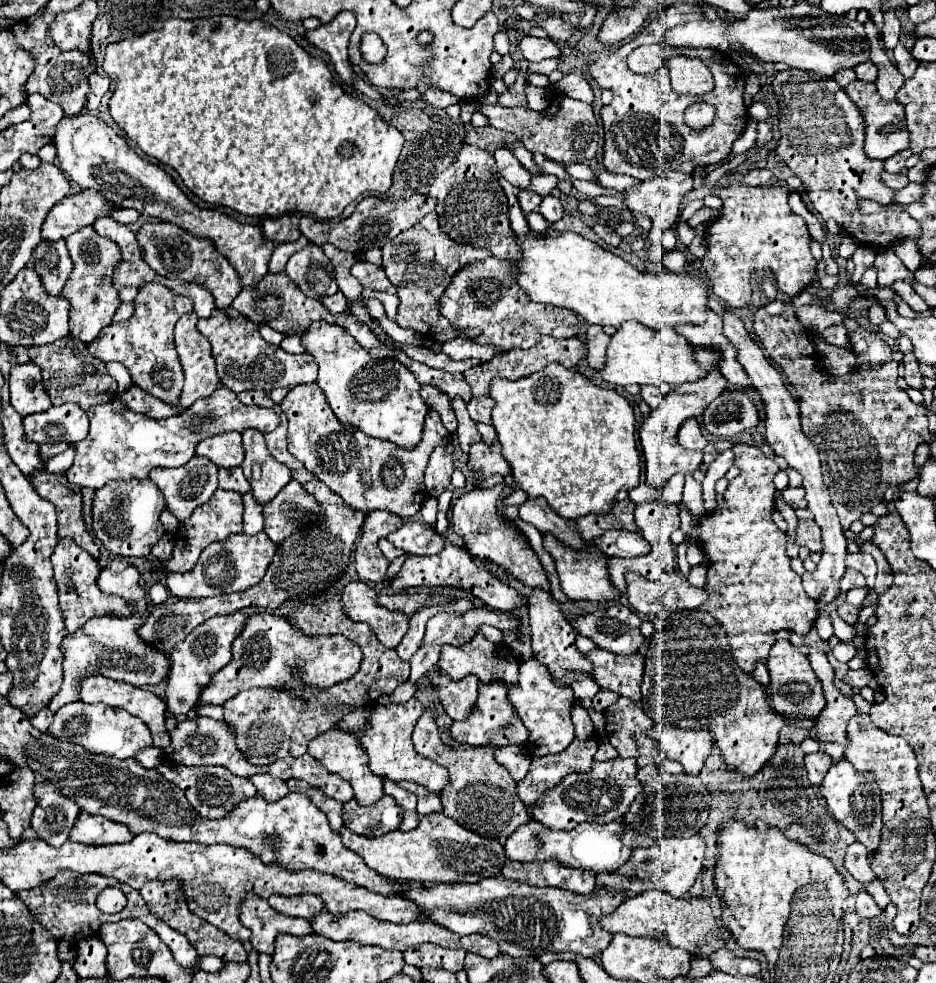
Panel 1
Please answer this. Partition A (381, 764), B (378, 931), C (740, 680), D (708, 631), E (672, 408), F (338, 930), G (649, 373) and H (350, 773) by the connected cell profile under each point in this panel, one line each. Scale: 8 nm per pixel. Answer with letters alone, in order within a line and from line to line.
A
B F
C D
E
G
H

